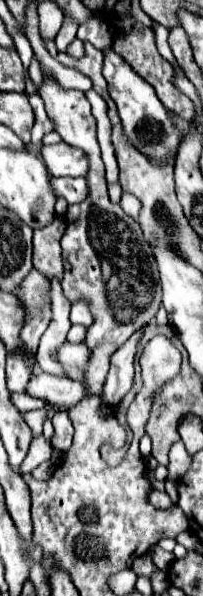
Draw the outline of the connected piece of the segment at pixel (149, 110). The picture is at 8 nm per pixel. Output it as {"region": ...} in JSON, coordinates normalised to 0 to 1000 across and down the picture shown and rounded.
{"region":[[[547,77],[507,84],[507,94],[517,94],[507,128],[537,141],[537,161],[567,168],[586,181],[586,195],[596,195],[626,232],[704,258],[744,262],[754,268],[803,268],[833,252],[872,248],[872,238],[882,238],[882,218],[852,215],[833,188],[803,181],[803,174],[783,174],[783,164],[764,161],[764,151],[744,148],[744,141],[724,141],[695,128],[675,128],[675,121],[645,117],[626,104],[576,87],[557,87]]]}

